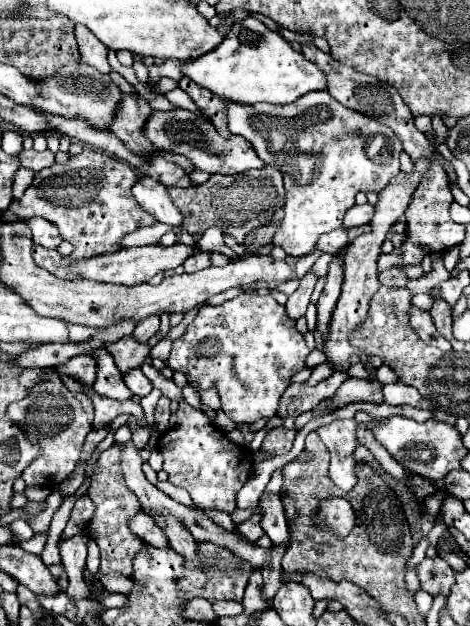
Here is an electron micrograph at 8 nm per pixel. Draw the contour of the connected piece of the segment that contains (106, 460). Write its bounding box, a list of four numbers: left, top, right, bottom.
[85,444,145,576]

